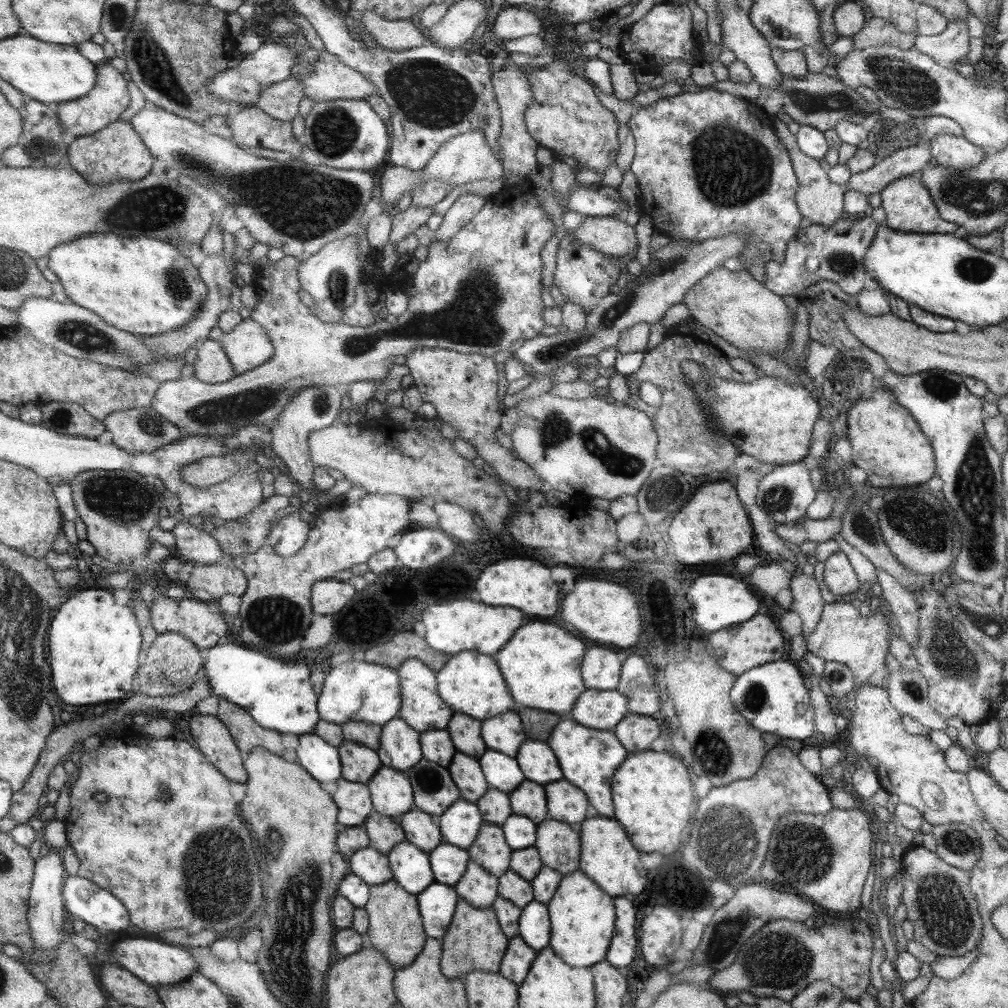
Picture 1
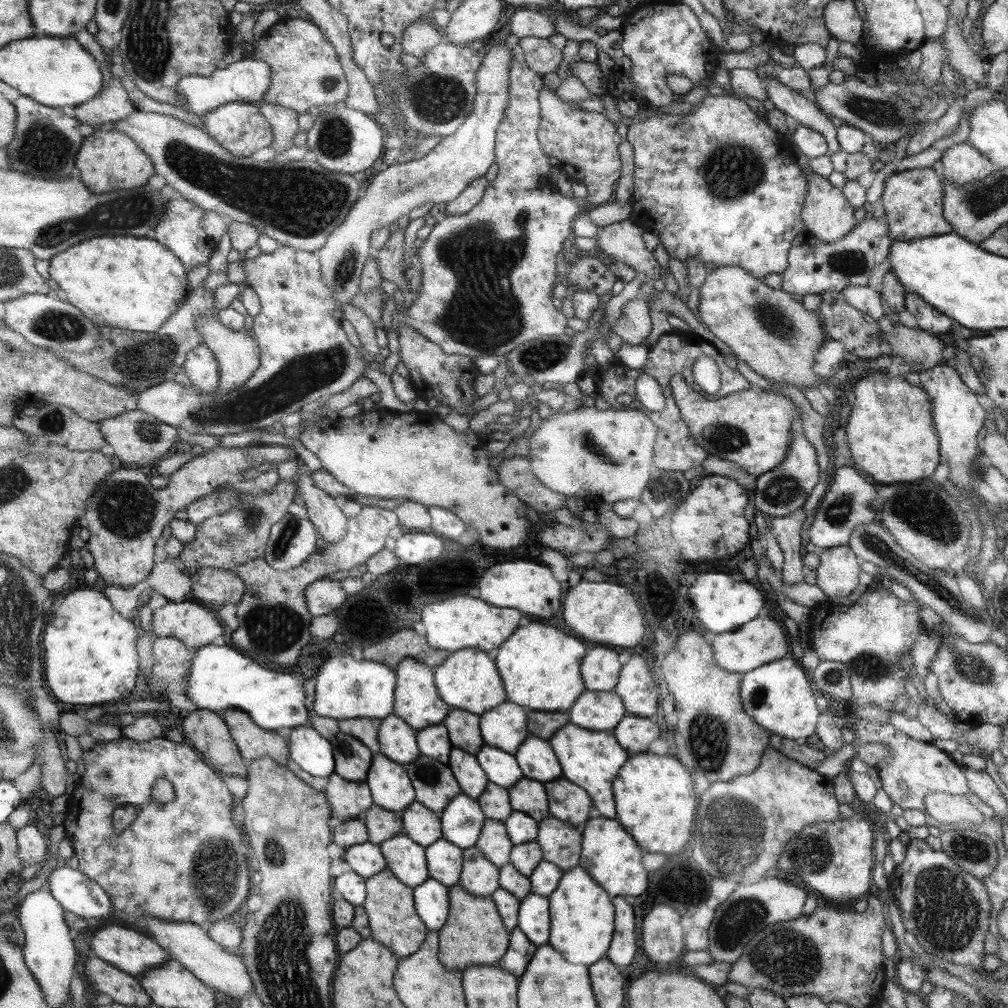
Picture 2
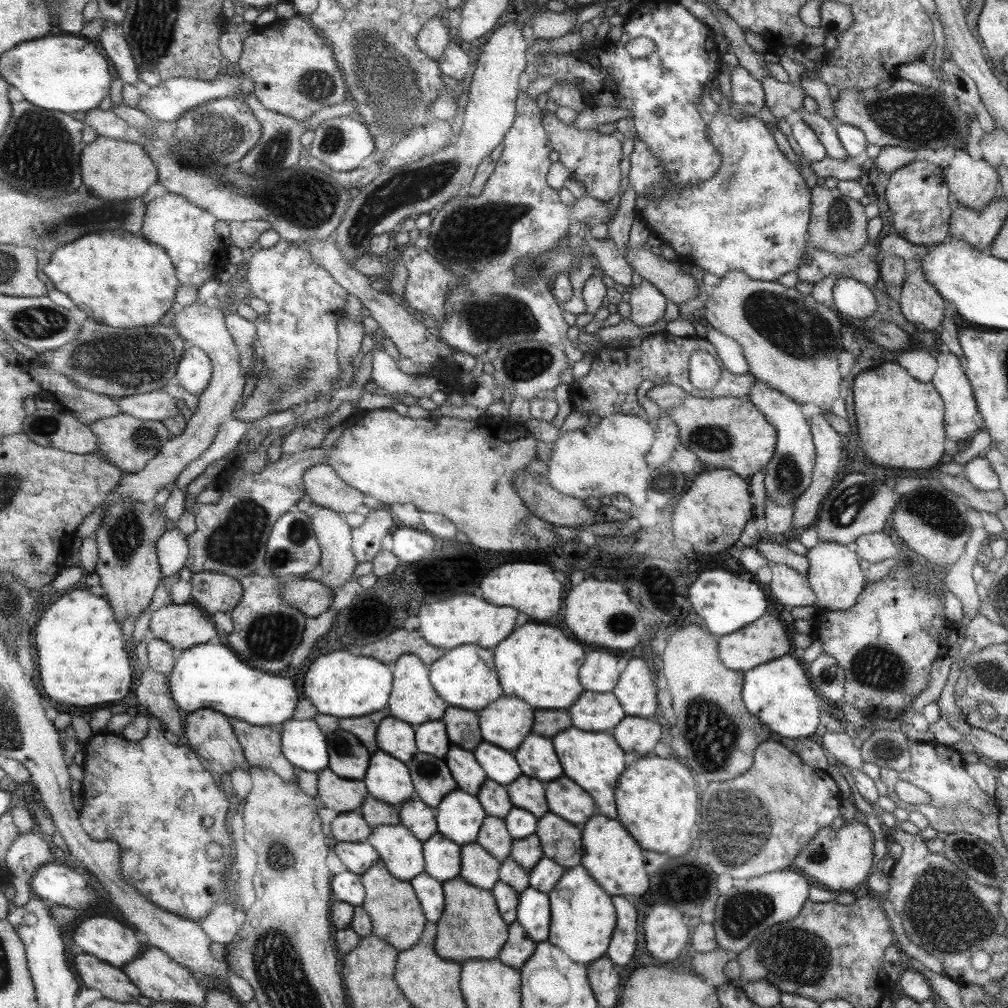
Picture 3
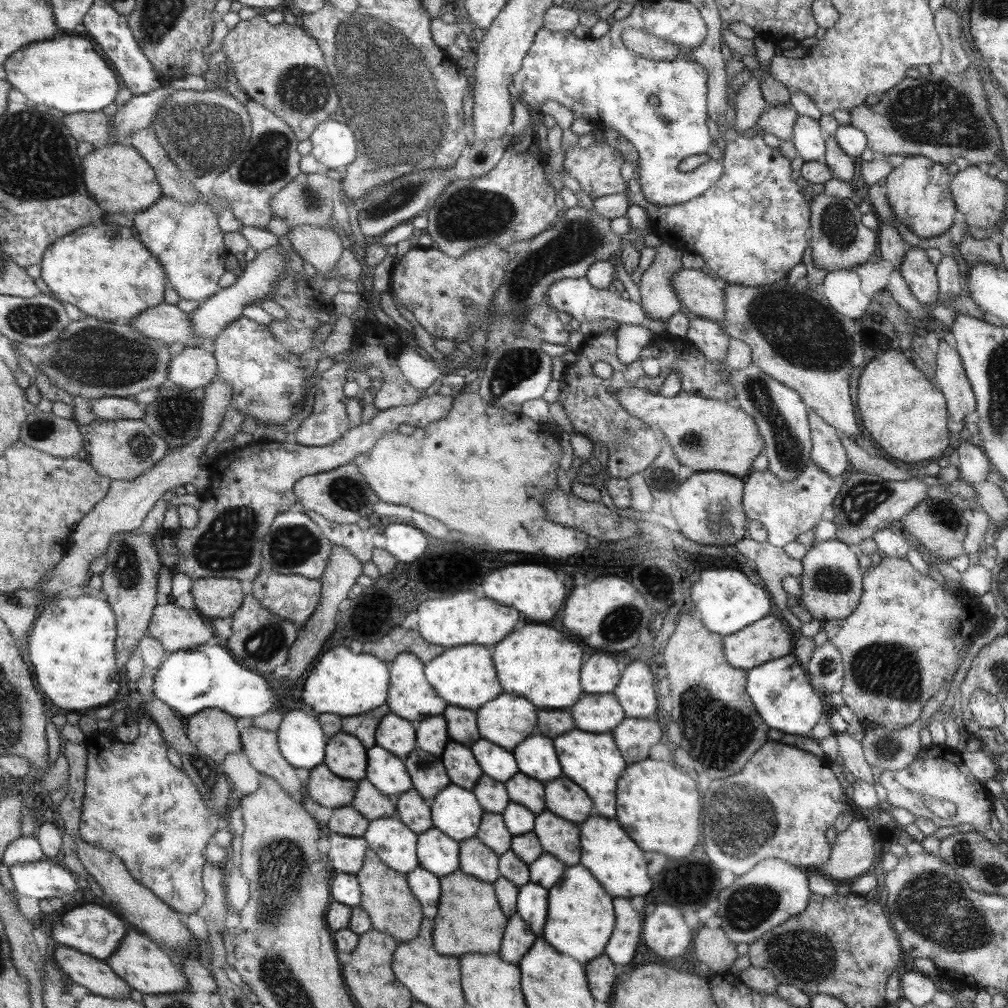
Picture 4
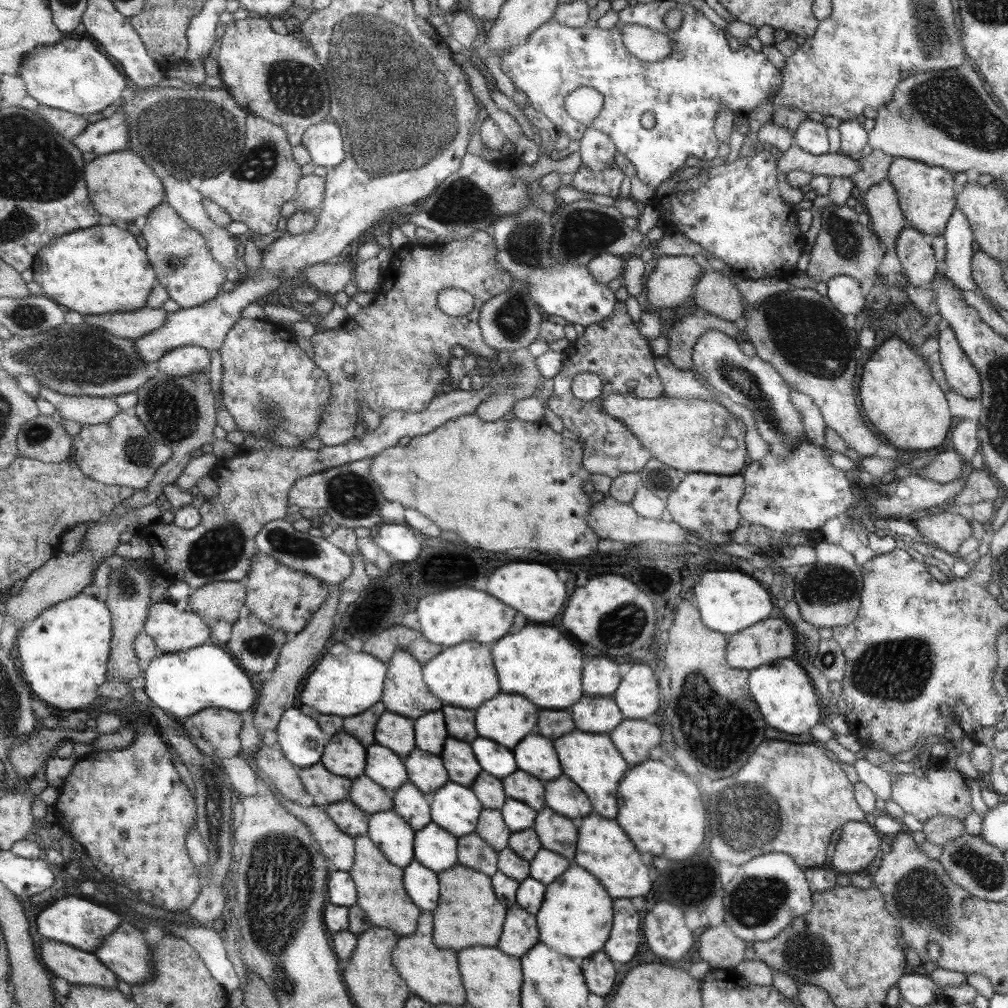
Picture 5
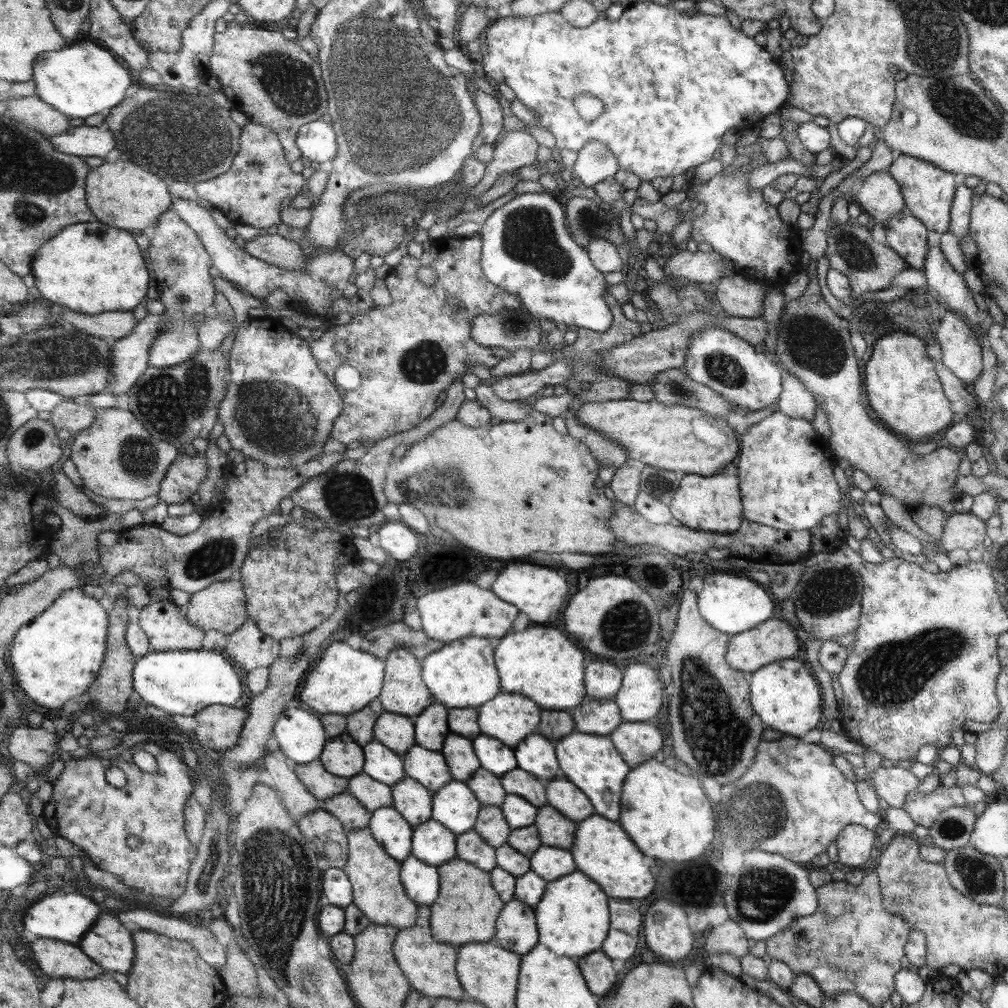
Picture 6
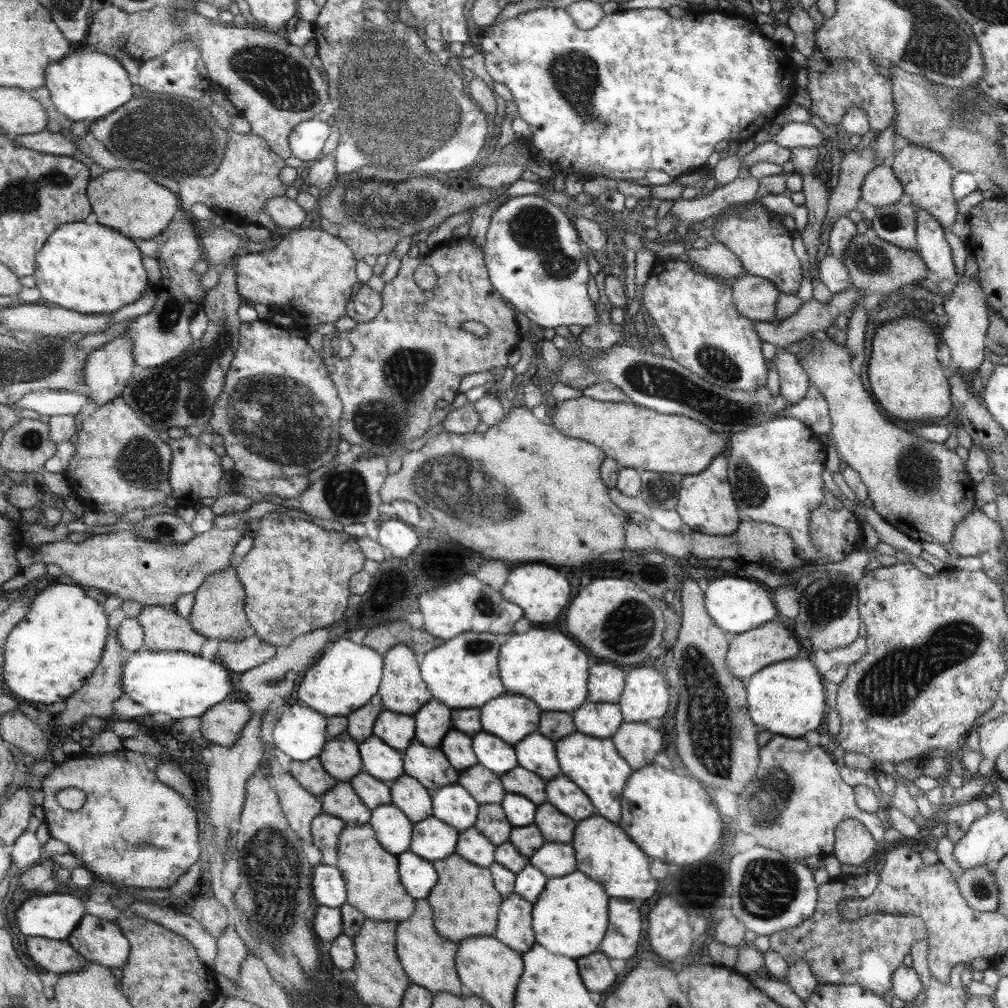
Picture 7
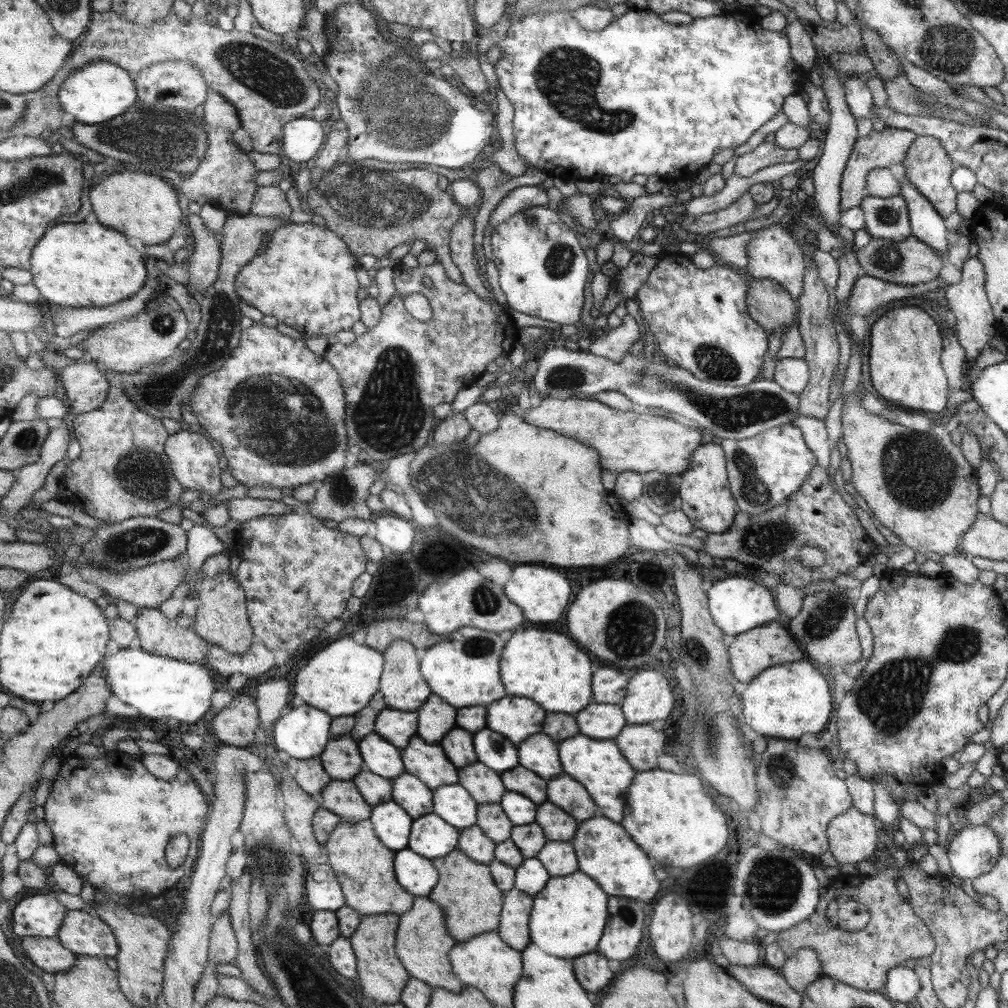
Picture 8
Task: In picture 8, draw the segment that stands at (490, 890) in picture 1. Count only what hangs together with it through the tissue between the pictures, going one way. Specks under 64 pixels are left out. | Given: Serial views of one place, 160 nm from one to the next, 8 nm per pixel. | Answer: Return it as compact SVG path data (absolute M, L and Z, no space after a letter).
M478 826L462 829L458 836L457 848L476 863L488 865L494 858L495 842L487 838Z

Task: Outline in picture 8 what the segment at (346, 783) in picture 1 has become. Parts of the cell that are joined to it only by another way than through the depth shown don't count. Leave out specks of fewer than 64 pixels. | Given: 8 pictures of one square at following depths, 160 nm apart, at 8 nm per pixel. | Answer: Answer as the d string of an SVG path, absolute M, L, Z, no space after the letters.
M290 757L287 761L287 773L293 776L303 790L318 798L332 781L321 757L311 757L307 760Z

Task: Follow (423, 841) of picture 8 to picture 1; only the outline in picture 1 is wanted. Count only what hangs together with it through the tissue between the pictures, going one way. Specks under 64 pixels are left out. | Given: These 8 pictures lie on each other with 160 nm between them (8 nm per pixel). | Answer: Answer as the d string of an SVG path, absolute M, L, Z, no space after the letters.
M446 842L430 852L430 861L437 882L454 887L462 878L469 860L469 851Z

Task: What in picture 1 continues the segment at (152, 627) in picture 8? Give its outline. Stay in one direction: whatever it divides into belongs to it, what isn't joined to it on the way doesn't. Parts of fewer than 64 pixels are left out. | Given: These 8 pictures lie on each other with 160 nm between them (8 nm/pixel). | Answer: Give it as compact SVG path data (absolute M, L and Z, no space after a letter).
M164 593L154 600L151 607L151 623L158 634L165 632L176 632L185 638L191 639L199 650L211 650L219 640L227 634L227 622L225 617L211 602L200 601L199 599L174 599Z

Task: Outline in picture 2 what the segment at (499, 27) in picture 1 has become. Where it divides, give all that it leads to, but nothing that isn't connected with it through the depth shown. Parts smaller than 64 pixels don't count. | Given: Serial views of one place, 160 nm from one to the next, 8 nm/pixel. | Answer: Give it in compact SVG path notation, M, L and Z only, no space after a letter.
M515 10L510 19L510 32L519 39L525 36L547 39L554 34L553 21L541 15L541 11Z

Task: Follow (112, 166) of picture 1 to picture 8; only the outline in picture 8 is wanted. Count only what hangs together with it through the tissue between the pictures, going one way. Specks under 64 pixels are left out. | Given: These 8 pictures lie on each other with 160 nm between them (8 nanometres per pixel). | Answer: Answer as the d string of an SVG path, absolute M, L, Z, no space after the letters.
M120 170L109 175L90 191L90 202L100 223L119 230L129 238L140 239L145 245L165 245L186 224L177 188L168 175L155 176L141 170Z

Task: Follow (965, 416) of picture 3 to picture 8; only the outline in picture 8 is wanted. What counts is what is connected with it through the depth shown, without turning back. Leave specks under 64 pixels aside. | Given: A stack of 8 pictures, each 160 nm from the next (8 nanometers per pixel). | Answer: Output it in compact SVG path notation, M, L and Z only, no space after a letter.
M967 258L961 270L961 280L957 284L941 286L939 296L949 306L955 320L953 328L959 345L964 350L966 366L969 365L971 358L979 356L979 352L985 348L987 340L993 336L995 328L994 316L991 316L989 299L985 298L986 272L982 263L977 258Z

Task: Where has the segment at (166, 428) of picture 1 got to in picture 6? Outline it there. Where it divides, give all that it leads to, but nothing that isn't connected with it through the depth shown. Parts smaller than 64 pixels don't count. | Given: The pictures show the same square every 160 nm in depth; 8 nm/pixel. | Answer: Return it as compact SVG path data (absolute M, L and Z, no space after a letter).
M121 407L98 410L94 424L73 435L69 444L69 458L80 473L84 488L99 500L145 500L159 496L171 465L180 455L178 447L151 436L129 408Z

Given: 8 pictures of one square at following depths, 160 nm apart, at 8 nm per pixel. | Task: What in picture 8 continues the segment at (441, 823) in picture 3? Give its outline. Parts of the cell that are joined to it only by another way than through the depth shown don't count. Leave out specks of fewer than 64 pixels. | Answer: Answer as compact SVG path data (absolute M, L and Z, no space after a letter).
M457 782L434 790L434 813L462 830L475 824L475 802Z

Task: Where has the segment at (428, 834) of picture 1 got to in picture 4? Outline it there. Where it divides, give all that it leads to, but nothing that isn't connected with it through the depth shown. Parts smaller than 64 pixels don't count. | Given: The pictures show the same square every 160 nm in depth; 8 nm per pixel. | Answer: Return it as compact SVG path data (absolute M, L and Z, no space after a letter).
M415 788L408 790L396 799L397 817L411 827L418 835L434 828L431 803Z

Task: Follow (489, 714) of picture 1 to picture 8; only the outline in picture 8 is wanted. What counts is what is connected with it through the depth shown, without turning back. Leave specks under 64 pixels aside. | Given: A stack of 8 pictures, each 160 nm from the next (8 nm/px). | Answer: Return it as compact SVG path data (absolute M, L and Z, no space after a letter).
M466 627L454 630L453 633L446 634L444 638L445 642L440 642L428 648L426 652L421 652L423 677L435 694L443 696L455 709L467 706L487 706L493 700L499 700L505 696L503 684L499 680L499 656L505 642L499 638L499 634L475 627Z

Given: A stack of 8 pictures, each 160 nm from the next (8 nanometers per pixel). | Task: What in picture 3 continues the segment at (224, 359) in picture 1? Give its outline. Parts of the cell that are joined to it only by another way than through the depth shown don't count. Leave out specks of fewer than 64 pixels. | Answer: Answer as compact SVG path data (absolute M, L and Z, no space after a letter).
M189 346L178 366L176 381L185 390L198 396L211 384L214 363L207 351Z

